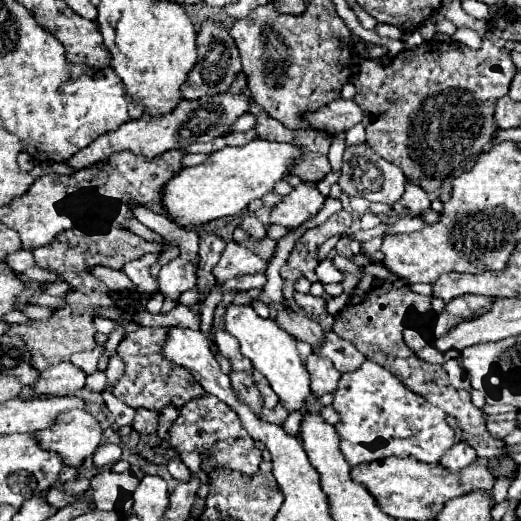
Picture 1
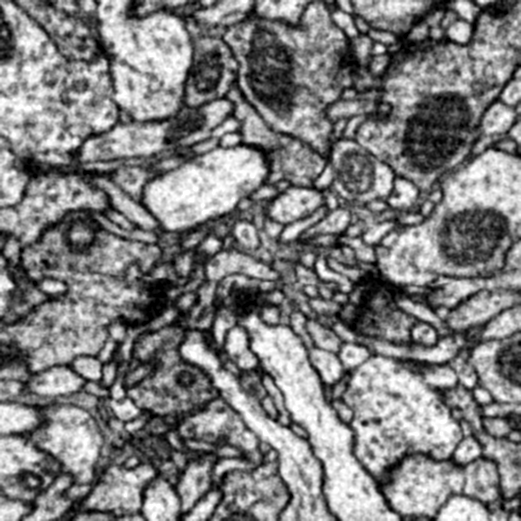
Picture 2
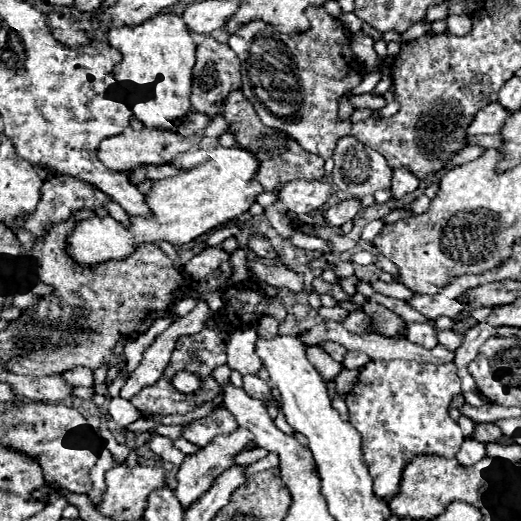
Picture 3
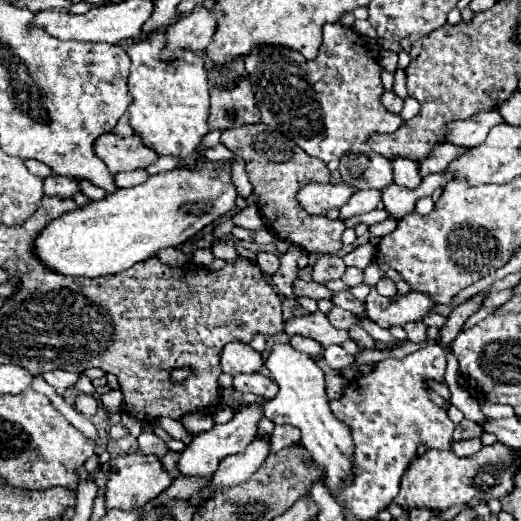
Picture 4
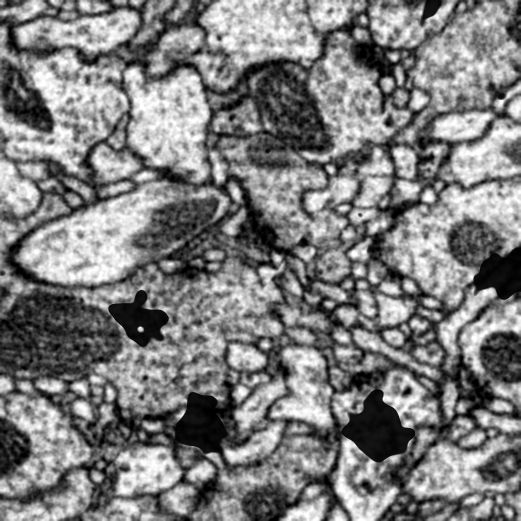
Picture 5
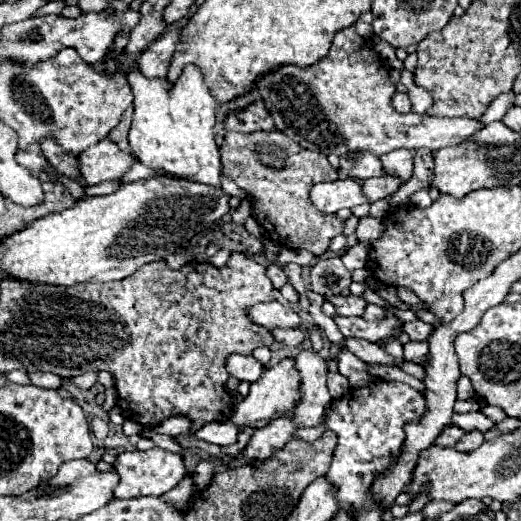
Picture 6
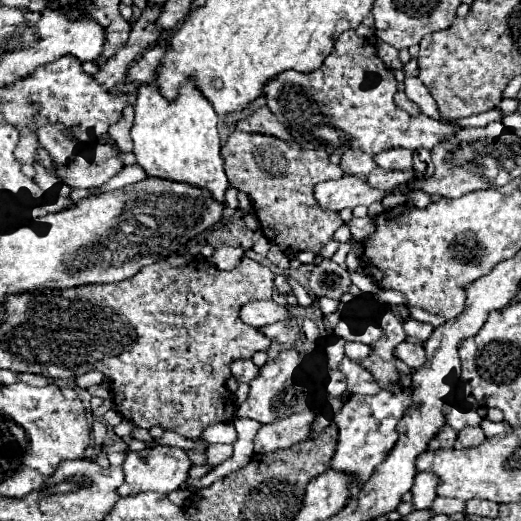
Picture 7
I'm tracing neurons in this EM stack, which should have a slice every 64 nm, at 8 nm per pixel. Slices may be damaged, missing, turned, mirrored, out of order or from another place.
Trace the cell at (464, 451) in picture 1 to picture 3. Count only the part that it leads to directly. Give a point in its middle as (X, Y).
(471, 452)

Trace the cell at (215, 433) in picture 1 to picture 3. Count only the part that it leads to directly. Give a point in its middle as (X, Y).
(219, 423)

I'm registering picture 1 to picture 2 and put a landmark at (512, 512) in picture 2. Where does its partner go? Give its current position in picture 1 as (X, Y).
(505, 512)

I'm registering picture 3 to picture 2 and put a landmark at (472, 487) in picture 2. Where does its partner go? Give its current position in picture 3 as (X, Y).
(471, 491)

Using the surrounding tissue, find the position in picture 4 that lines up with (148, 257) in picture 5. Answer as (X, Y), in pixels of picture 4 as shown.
(152, 251)

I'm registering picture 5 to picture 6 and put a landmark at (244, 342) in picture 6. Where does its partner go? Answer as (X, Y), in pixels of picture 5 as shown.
(248, 336)

